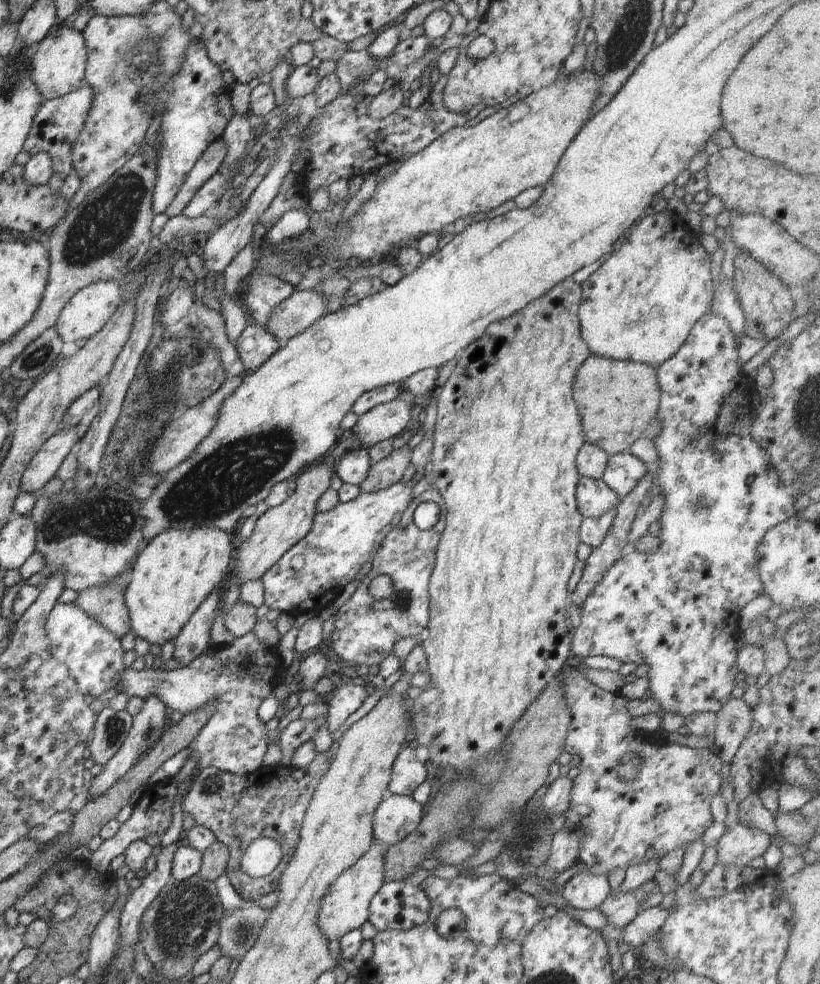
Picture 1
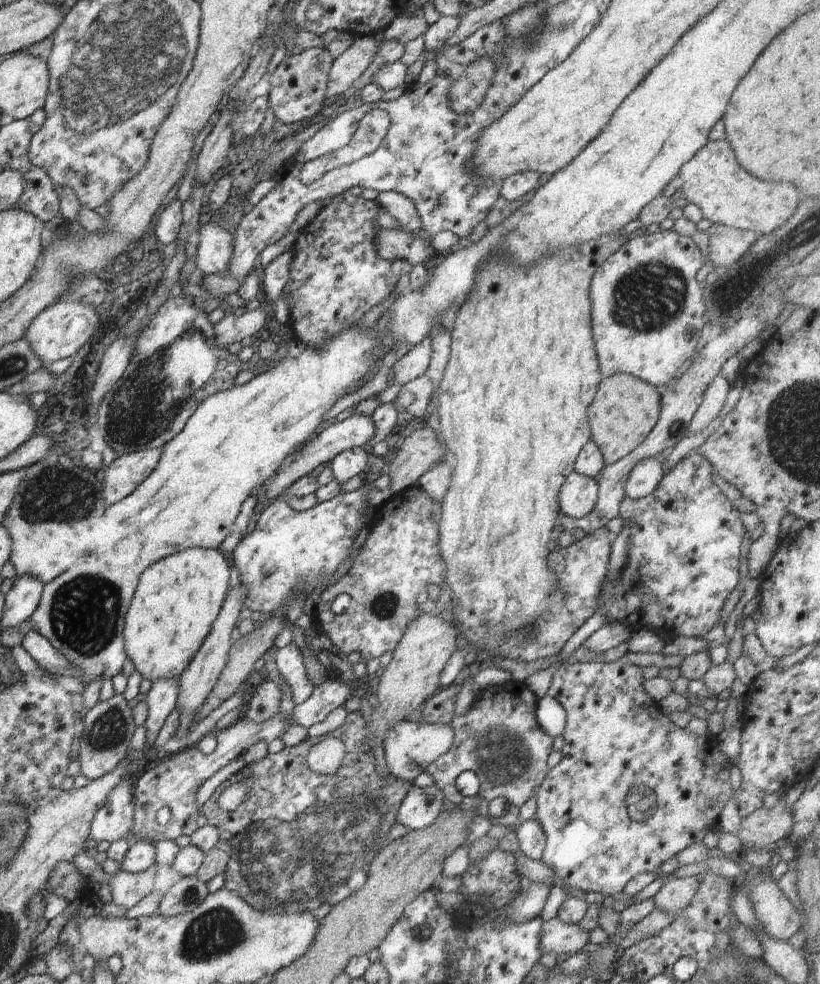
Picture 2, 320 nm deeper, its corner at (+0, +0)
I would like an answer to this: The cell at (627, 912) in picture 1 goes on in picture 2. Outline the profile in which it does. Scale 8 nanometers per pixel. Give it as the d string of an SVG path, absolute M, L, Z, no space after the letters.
M560 919L544 921L541 926L541 956L556 954L574 955L590 948L589 933L584 932L579 924L569 925Z

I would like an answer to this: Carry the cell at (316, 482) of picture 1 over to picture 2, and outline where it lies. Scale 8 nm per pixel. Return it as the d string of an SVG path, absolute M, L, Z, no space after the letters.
M241 583L235 587L235 589L226 595L224 604L213 622L212 628L208 633L208 636L204 639L202 646L198 649L198 652L193 656L190 664L182 671L177 683L179 684L178 696L176 697L176 708L180 712L179 727L177 733L173 738L177 738L178 742L186 738L194 728L196 728L195 717L199 713L201 706L205 703L208 695L212 692L212 689L216 686L224 667L227 665L229 650L231 647L232 636L230 635L236 622L238 622L238 614L243 609L243 602L246 598L245 587L241 586Z

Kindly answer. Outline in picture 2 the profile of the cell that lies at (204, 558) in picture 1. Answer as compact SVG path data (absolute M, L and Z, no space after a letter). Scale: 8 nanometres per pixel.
M192 547L160 559L149 566L148 570L142 572L136 594L132 597L126 612L123 641L128 658L131 658L135 670L142 675L143 679L151 680L153 684L162 679L178 679L190 664L208 636L229 592L228 580L232 574L231 565L229 555L219 549Z

